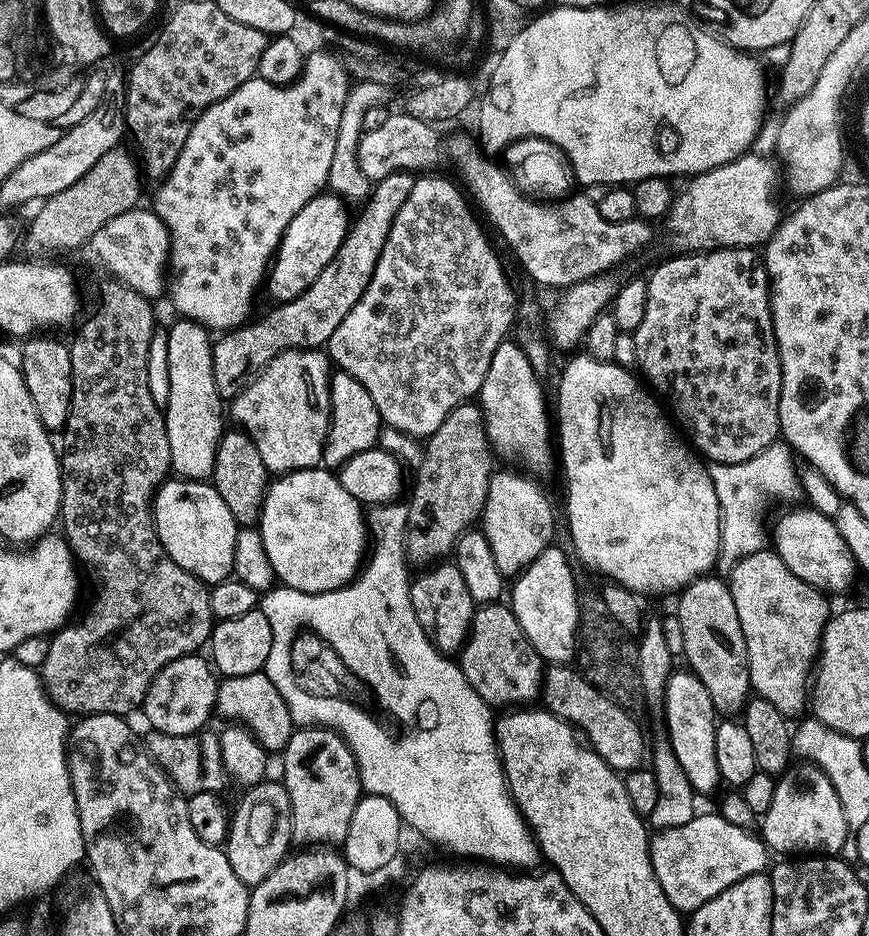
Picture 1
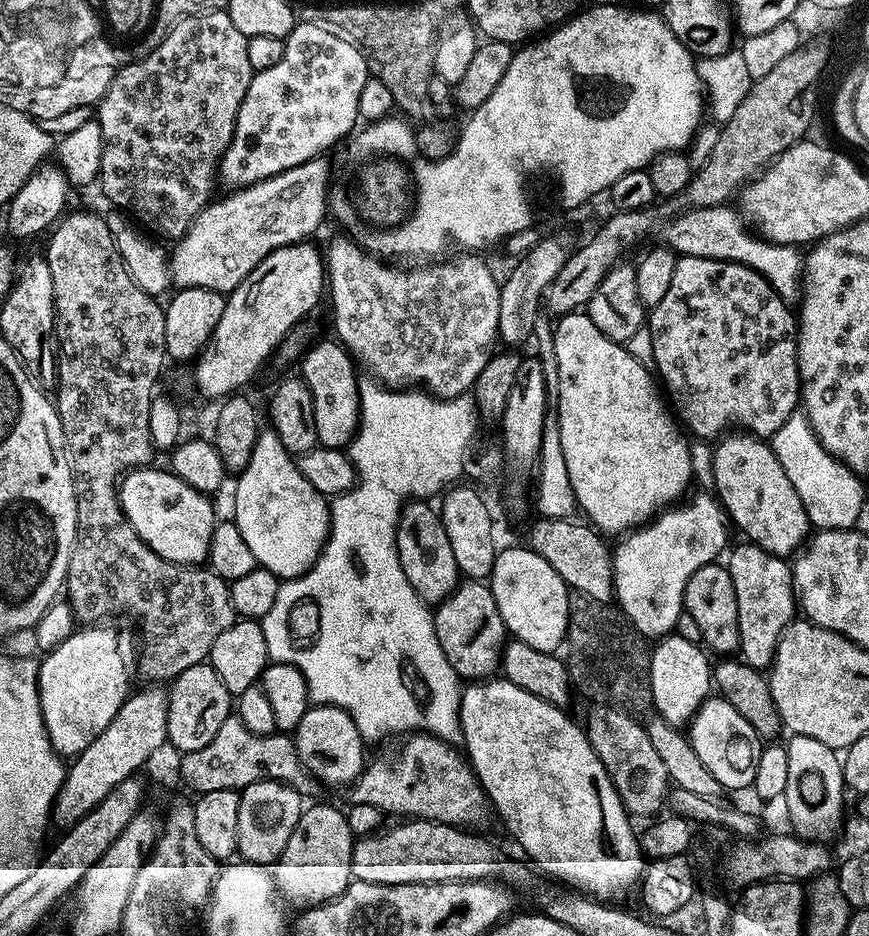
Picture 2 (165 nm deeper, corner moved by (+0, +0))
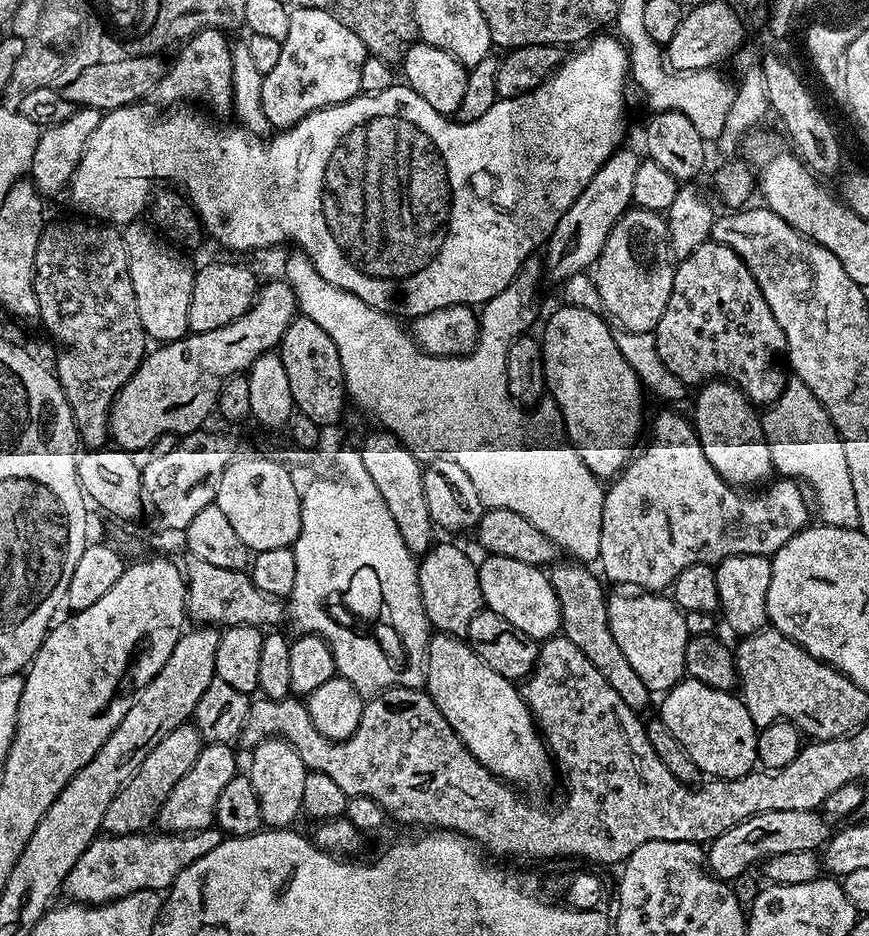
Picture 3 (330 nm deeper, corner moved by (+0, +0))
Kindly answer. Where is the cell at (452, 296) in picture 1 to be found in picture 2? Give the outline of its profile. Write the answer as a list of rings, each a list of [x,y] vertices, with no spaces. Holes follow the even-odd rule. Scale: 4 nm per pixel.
[[[346,236],[334,239],[325,253],[326,280],[328,283],[328,296],[332,298],[332,314],[334,316],[335,335],[339,343],[344,345],[359,365],[367,369],[379,383],[393,390],[408,390],[413,386],[423,386],[431,395],[441,398],[465,395],[475,385],[478,374],[482,374],[482,366],[494,355],[494,347],[498,337],[498,298],[500,297],[500,284],[492,277],[492,272],[479,260],[476,254],[456,254],[449,264],[436,264],[433,268],[420,268],[417,272],[402,272],[386,264],[383,259],[372,257],[365,252],[359,244]]]

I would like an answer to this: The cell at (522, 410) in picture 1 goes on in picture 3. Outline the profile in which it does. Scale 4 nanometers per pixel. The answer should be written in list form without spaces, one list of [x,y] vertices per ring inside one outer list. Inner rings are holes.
[[[628,146],[621,147],[600,167],[598,174],[586,182],[586,190],[578,194],[570,210],[562,214],[558,226],[554,226],[548,236],[542,252],[542,272],[547,279],[549,276],[563,282],[572,275],[587,273],[595,265],[598,254],[602,254],[602,246],[606,246],[606,238],[610,238],[610,230],[614,230],[620,217],[633,207],[634,177],[640,161],[641,157],[635,156]]]

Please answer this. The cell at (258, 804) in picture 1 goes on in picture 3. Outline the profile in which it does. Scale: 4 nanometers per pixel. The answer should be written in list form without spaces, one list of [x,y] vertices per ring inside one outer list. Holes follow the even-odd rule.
[[[273,738],[263,740],[251,749],[252,761],[246,768],[250,782],[254,782],[254,791],[258,793],[258,806],[262,809],[262,822],[264,828],[291,829],[296,819],[301,819],[304,807],[302,806],[302,793],[306,783],[307,766],[298,758],[298,750],[290,742]]]

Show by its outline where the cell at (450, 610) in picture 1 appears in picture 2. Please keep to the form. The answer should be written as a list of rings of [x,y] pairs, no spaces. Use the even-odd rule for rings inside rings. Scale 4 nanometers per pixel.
[[[413,498],[400,509],[396,523],[396,549],[402,574],[406,574],[406,582],[414,586],[418,598],[425,604],[436,606],[455,590],[462,577],[458,562],[454,562],[454,550],[450,547],[446,526],[442,526],[439,511],[428,504],[431,503],[427,499]]]

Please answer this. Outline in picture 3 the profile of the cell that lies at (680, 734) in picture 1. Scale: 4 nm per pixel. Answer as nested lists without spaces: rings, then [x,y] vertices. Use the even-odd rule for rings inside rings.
[[[640,590],[628,595],[632,596],[612,594],[608,597],[610,634],[614,634],[614,642],[618,642],[618,646],[622,646],[622,654],[626,654],[626,662],[630,662],[630,666],[634,666],[634,674],[638,674],[638,678],[642,678],[649,693],[663,694],[669,688],[680,683],[686,676],[684,667],[686,666],[686,642],[689,634],[684,612],[677,608],[675,600],[664,594]]]

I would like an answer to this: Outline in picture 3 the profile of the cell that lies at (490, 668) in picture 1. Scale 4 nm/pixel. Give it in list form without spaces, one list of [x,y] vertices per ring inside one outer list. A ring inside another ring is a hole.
[[[436,542],[419,557],[416,573],[429,625],[445,636],[467,637],[474,614],[485,607],[477,561],[472,561],[456,544]]]

